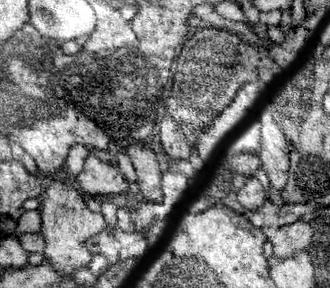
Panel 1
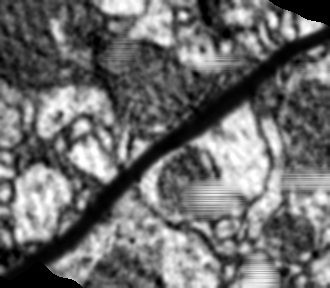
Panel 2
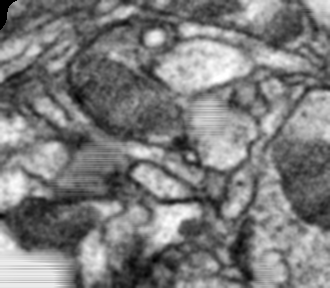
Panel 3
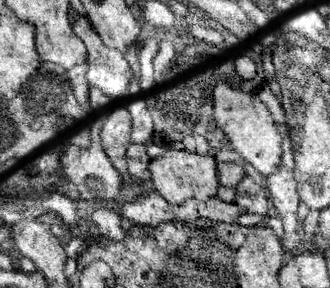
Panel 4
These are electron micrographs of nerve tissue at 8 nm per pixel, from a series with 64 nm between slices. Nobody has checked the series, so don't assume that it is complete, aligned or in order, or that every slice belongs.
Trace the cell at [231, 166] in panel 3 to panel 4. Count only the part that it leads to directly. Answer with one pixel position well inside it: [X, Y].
[178, 173]

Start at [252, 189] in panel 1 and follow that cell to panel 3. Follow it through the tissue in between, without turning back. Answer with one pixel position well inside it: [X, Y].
[272, 88]

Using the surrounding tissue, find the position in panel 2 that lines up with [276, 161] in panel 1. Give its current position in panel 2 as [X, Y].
[265, 207]

